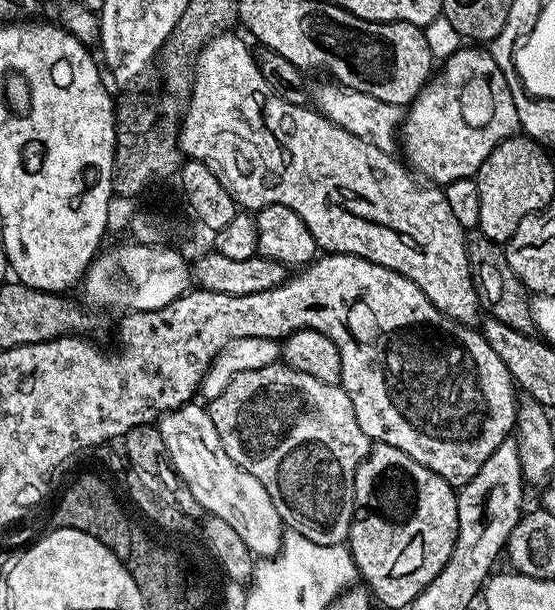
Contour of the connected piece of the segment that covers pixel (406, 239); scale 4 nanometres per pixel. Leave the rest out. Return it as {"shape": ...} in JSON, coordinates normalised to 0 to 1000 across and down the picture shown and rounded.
{"shape":[[[413,51],[375,67],[368,82],[353,93],[353,120],[346,125],[346,154],[330,174],[328,197],[321,205],[321,236],[326,252],[357,267],[371,267],[371,274],[378,274],[378,280],[386,280],[393,300],[400,300],[400,307],[407,307],[407,313],[414,313],[414,320],[434,344],[467,346],[483,336],[523,339],[523,346],[530,346],[541,354],[544,366],[551,366],[559,385],[566,385],[571,410],[582,411],[586,416],[629,415],[640,421],[681,431],[746,462],[764,479],[768,490],[775,490],[775,497],[782,497],[782,503],[789,503],[789,510],[802,513],[813,526],[823,526],[829,533],[845,536],[856,534],[859,531],[856,526],[867,525],[868,502],[865,487],[858,482],[858,456],[850,444],[850,431],[843,425],[840,377],[811,348],[798,308],[778,300],[764,300],[764,305],[757,305],[759,298],[746,289],[744,279],[733,269],[719,270],[708,252],[692,251],[667,233],[645,228],[645,221],[631,221],[631,215],[616,215],[616,208],[609,208],[600,198],[587,197],[568,177],[532,172],[492,156],[486,136],[479,136],[479,130],[472,130],[472,116],[465,116],[456,82],[452,79],[447,82],[445,70],[436,62],[423,61],[422,56],[423,52]]]}

